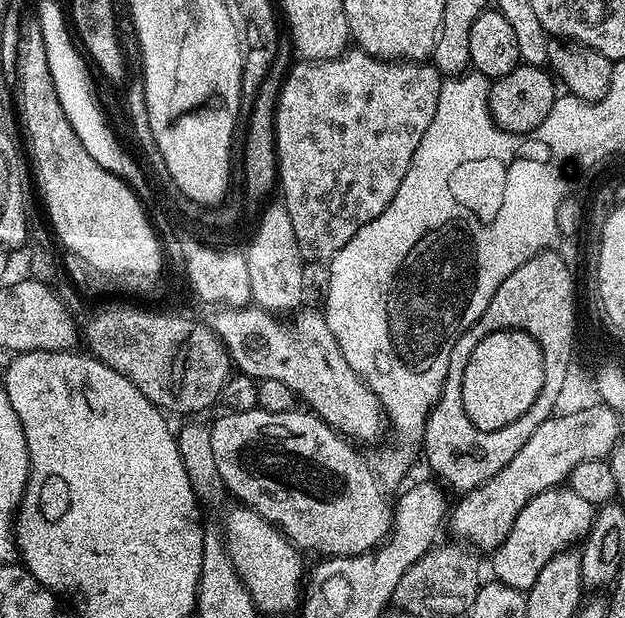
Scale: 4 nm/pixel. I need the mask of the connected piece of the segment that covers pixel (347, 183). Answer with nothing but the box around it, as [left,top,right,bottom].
[275,48,441,263]

